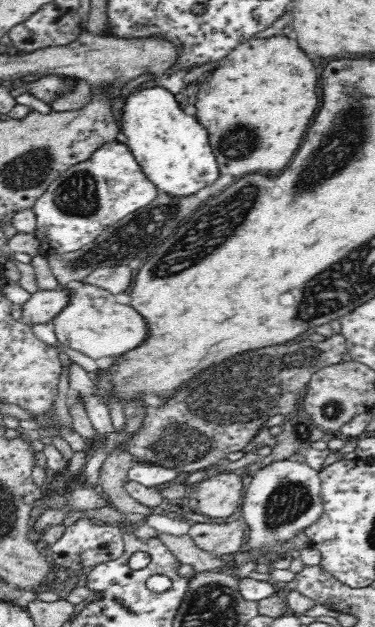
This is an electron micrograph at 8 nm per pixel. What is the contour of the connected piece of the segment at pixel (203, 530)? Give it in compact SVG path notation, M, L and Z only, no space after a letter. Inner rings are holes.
M242 515L212 530L207 524L194 521L188 532L195 542L205 551L211 551L221 557L231 558L239 552L245 542L245 531L248 529L246 520Z

